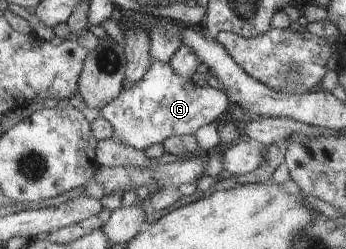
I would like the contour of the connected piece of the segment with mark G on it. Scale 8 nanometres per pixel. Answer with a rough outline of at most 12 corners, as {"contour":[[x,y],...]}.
{"contour":[[154,61],[99,113],[137,150],[194,134],[230,105]]}

